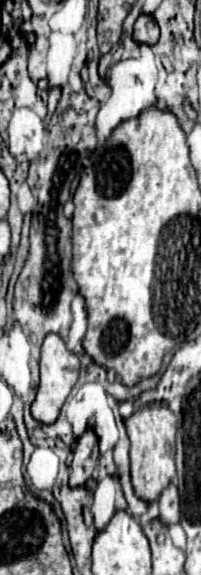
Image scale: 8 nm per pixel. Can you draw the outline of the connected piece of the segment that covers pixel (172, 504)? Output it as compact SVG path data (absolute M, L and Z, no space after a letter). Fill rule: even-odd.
M174 483L160 495L158 505L160 505L158 521L162 525L172 525L180 521L180 501L178 501L178 489Z

